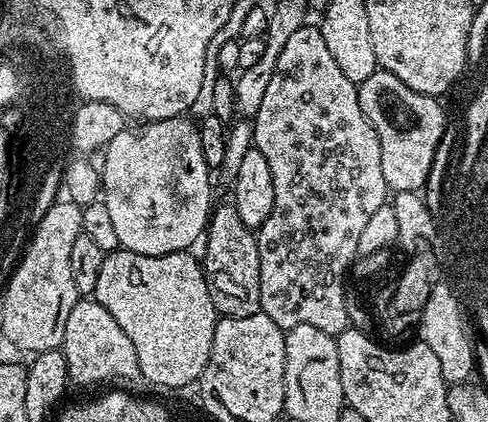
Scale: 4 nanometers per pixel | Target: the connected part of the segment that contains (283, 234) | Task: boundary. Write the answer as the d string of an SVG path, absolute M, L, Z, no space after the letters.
M306 22L301 28L295 30L294 34L287 41L287 46L283 47L283 52L279 54L278 64L271 74L271 82L267 86L267 94L263 94L263 103L259 105L257 115L252 117L253 126L253 147L259 150L259 154L263 154L263 158L267 158L267 166L271 169L271 182L275 186L275 206L271 206L271 214L267 214L267 222L263 222L260 228L256 229L257 245L259 246L259 298L261 299L261 311L267 318L271 318L271 322L275 322L282 330L288 330L295 326L316 326L317 329L323 330L323 334L331 334L338 336L340 332L350 327L347 318L347 293L345 293L345 271L349 268L352 260L358 259L357 247L359 246L359 233L367 227L367 221L371 218L371 214L375 214L375 210L379 210L379 206L387 203L387 193L390 191L387 182L383 178L383 166L381 165L381 151L379 150L379 138L375 134L375 130L371 126L371 122L363 114L363 110L359 106L359 94L357 93L358 85L351 82L351 78L347 78L347 74L343 74L343 70L339 70L339 65L335 63L335 58L331 58L331 50L327 50L327 42L323 42L323 34L320 27L314 26L312 23Z

